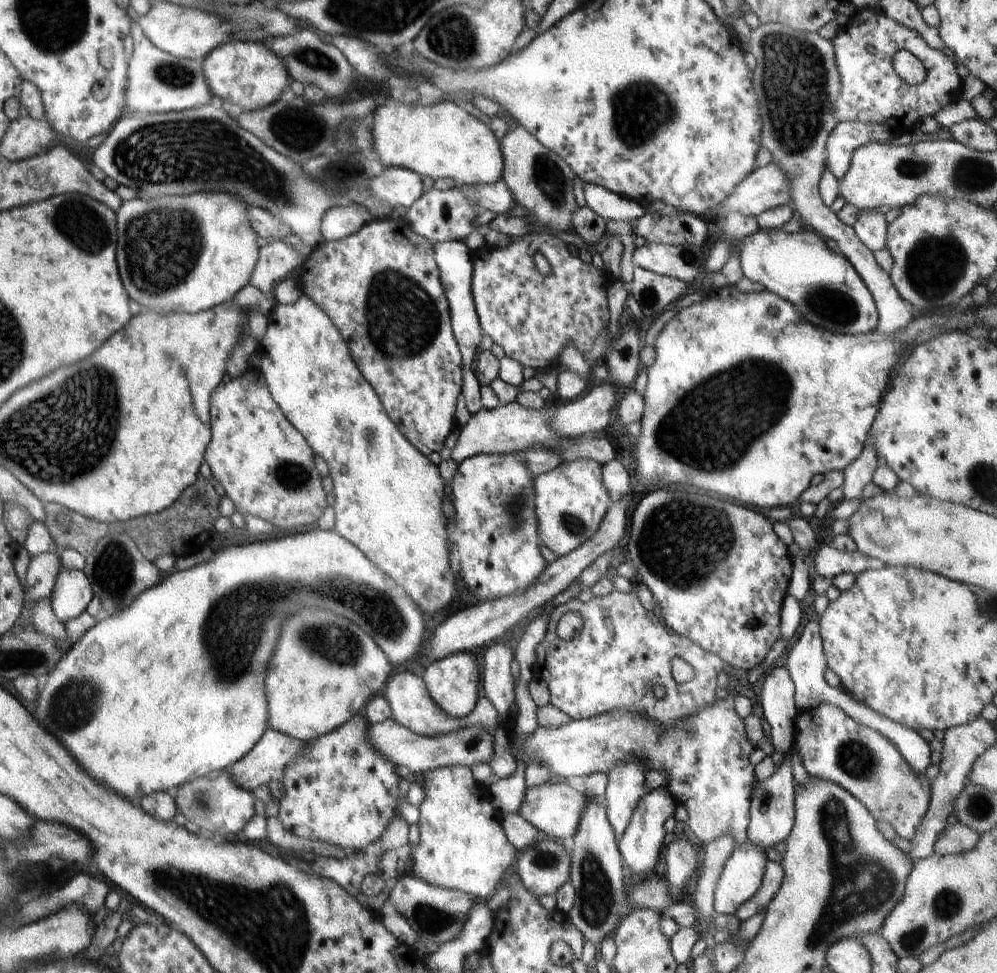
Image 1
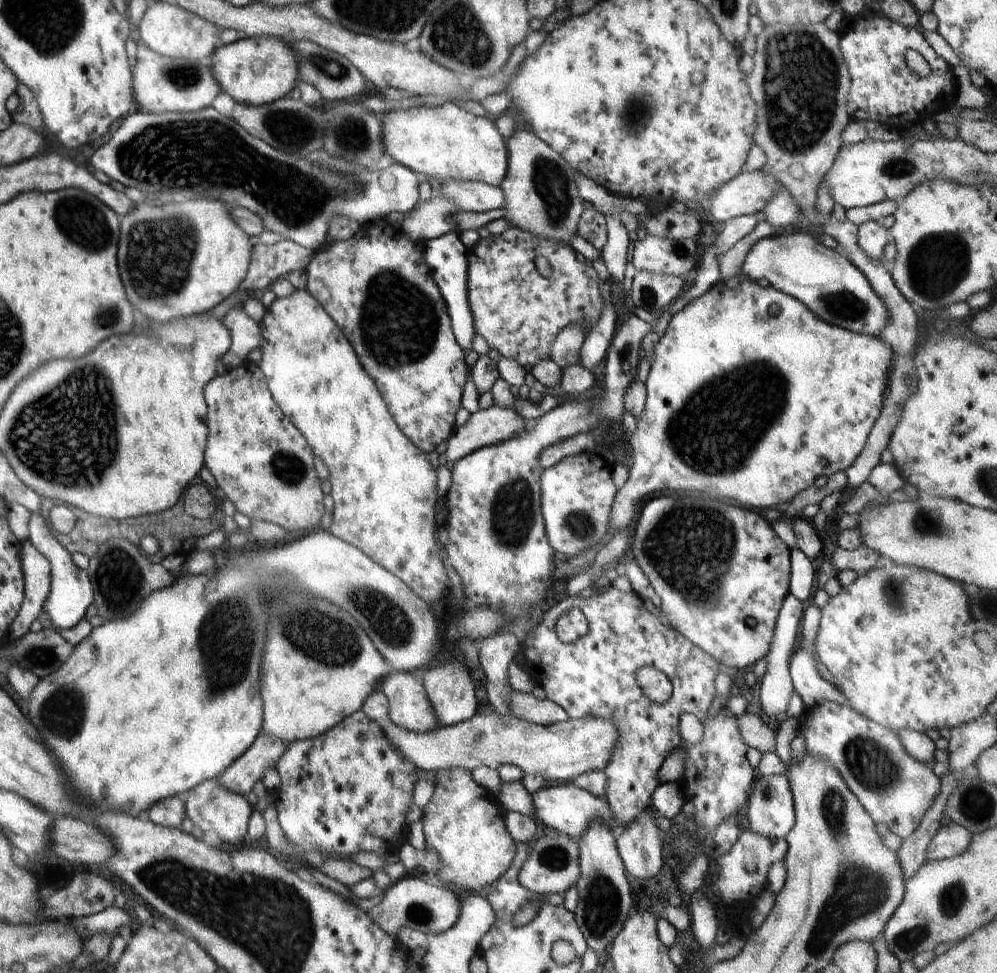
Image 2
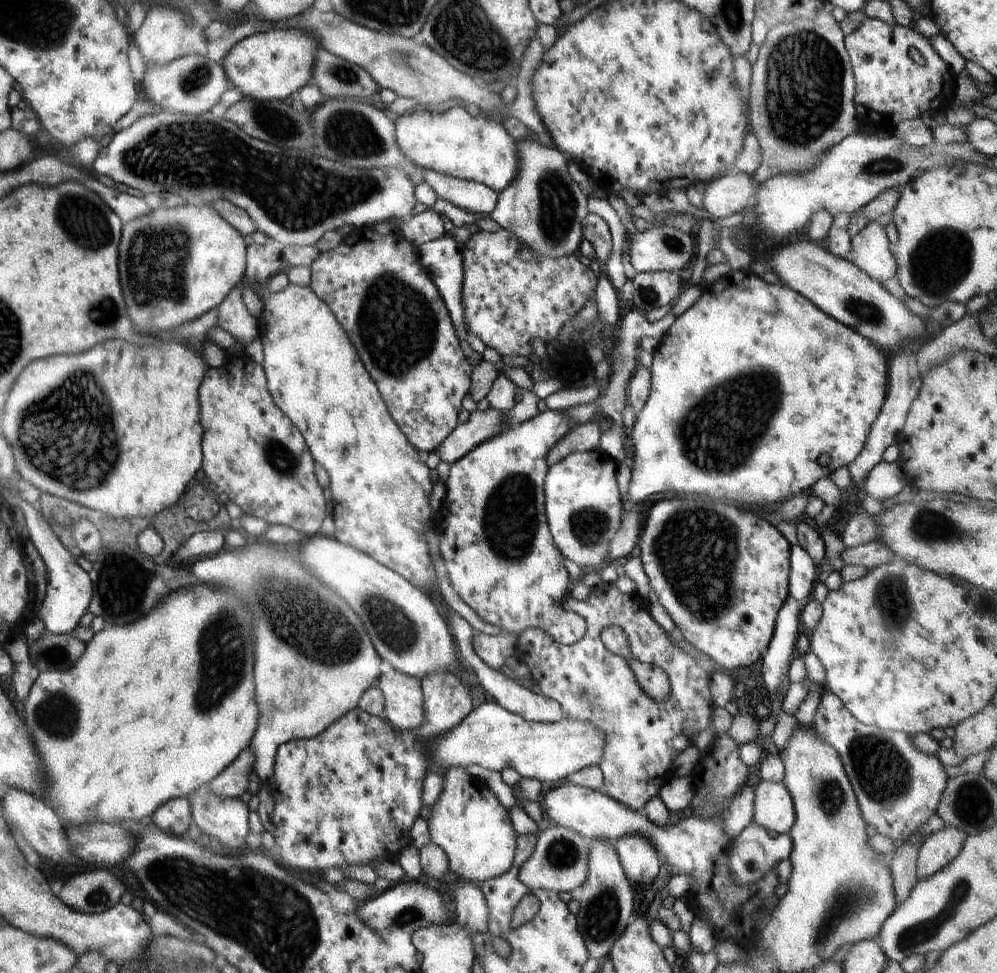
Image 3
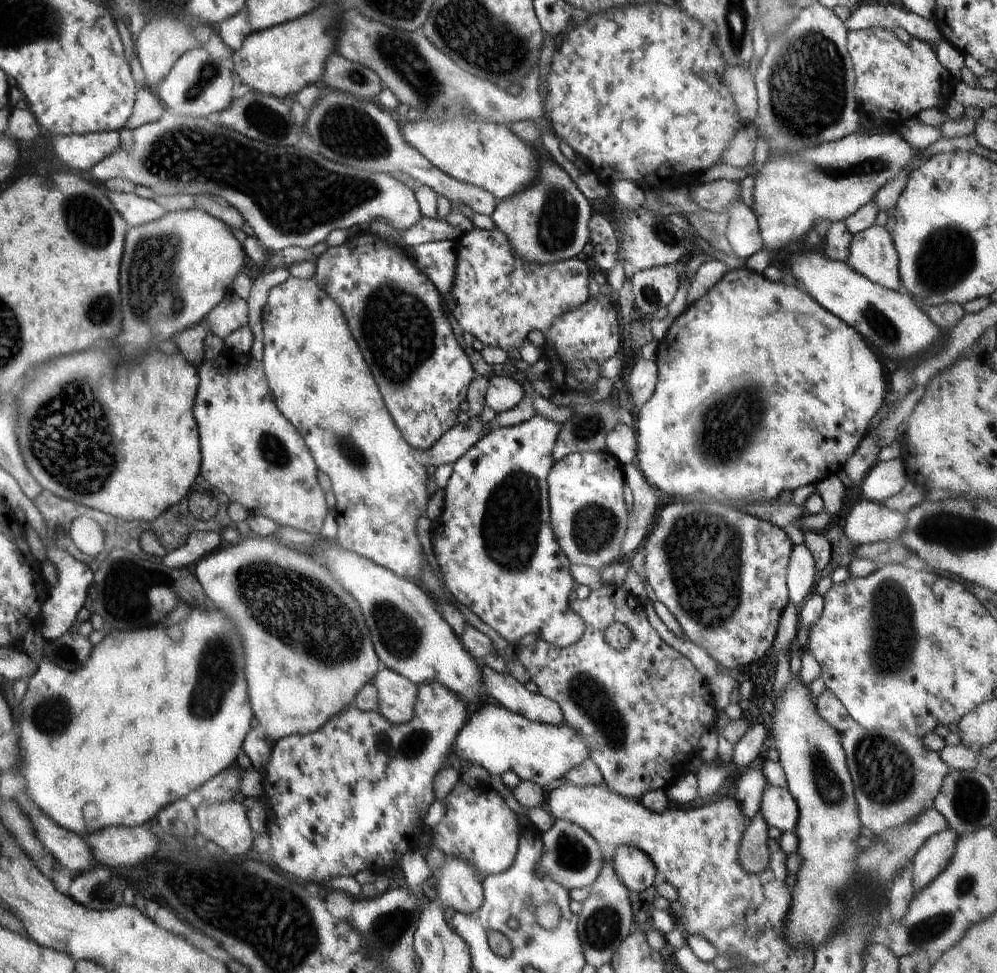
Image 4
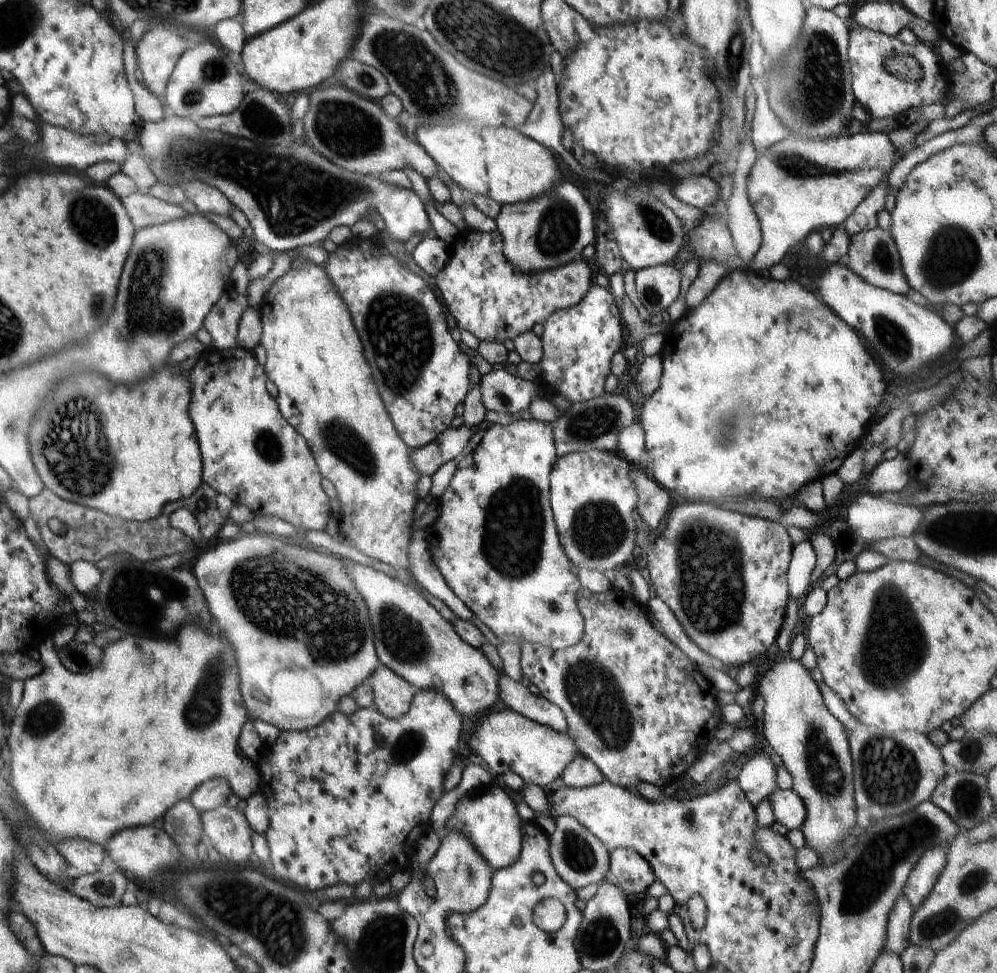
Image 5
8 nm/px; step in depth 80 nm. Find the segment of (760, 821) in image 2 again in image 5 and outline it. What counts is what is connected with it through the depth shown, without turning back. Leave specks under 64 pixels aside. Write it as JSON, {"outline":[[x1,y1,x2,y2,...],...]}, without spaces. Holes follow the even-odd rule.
{"outline":[[776,789,766,799,772,808,774,822,786,826,788,831,801,827,805,808,800,797,792,789]]}

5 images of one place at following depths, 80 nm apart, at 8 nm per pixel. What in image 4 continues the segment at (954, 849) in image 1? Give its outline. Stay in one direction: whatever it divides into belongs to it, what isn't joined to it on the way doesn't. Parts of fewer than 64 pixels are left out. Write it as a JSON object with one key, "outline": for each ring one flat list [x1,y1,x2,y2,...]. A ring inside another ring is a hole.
{"outline":[[951,828,930,836,913,858,911,864,914,894,928,887,950,863,959,835]]}

